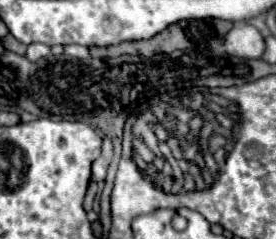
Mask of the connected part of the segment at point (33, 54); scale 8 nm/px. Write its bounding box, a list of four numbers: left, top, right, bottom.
[27,44,51,62]

